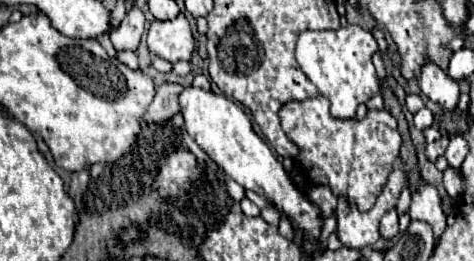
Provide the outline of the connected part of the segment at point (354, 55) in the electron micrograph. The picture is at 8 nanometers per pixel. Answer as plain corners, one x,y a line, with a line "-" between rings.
357,25
337,31
303,31
297,39
297,63
317,91
331,101
331,115
337,119
353,119
361,103
379,93
379,81
371,55
377,51
373,35

